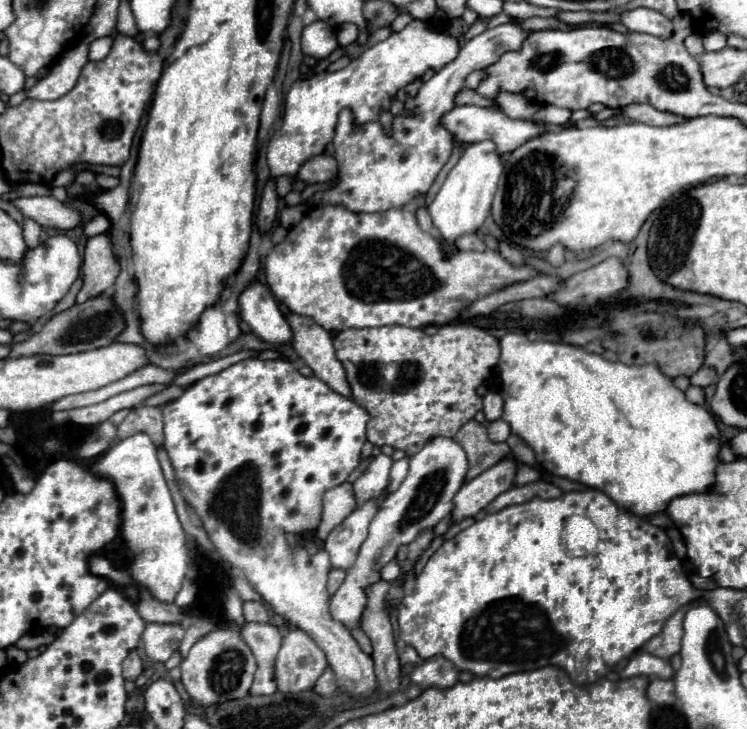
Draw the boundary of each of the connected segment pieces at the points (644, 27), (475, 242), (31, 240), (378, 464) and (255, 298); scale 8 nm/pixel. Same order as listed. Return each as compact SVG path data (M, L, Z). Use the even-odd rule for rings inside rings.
M648 8L624 12L622 24L630 32L652 34L652 36L658 36L658 38L670 38L672 36L672 20L666 18L664 14L660 14L656 10L648 10Z
M466 234L456 240L458 250L486 250L482 238L478 234Z
M30 218L24 220L24 242L28 248L34 248L36 244L40 244L40 232L42 232L40 224L36 224Z
M378 454L368 464L366 472L354 482L354 494L356 494L358 506L384 492L390 480L390 468L392 468L392 458L386 454Z
M252 282L238 298L240 318L254 330L254 334L270 344L286 344L292 340L292 330L284 320L276 298L268 286Z

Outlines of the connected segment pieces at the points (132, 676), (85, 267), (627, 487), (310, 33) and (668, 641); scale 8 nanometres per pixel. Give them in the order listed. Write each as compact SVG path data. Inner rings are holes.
M130 650L130 654L126 656L122 668L124 668L124 678L126 680L136 680L140 676L140 672L142 672L142 660L140 660L140 656L138 656L136 650Z
M104 232L88 238L82 264L84 286L76 302L80 304L80 300L88 300L88 296L98 296L100 292L110 290L118 274L120 274L120 262L112 252L110 236Z
M504 334L496 370L502 382L502 420L510 424L512 434L520 436L534 450L546 472L596 488L640 518L666 512L668 504L678 496L708 492L714 486L716 466L720 464L718 422L706 408L690 402L660 366L628 366L586 352L582 346L546 340L532 342L524 334Z
M312 22L302 30L302 52L314 58L326 58L338 48L336 32L328 22Z
M688 606L680 608L674 616L668 618L665 622L662 632L658 636L654 636L652 640L648 640L648 644L642 646L644 652L650 652L658 658L670 660L670 656L680 652L680 640L682 640L682 620L684 620L684 612L688 610Z

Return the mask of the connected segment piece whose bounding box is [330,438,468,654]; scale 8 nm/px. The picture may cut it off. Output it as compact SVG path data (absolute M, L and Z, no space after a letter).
M432 438L418 454L410 458L410 470L406 480L396 492L388 494L388 498L382 502L380 510L376 512L370 524L370 534L366 542L362 544L354 566L348 570L346 580L336 590L330 602L332 616L350 630L350 634L354 636L354 640L360 644L360 648L366 654L372 652L372 646L368 636L358 626L362 610L366 606L364 588L380 580L380 568L386 566L390 560L394 560L396 550L400 546L410 544L418 536L420 530L434 528L446 514L452 512L454 508L452 498L464 484L466 474L468 474L468 458L464 448L456 444L456 440L452 438Z

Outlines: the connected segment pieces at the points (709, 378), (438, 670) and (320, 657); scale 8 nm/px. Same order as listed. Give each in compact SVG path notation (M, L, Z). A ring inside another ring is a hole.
M702 366L700 372L694 374L690 380L692 380L694 386L702 386L702 388L704 386L710 386L716 380L716 370L714 368L708 368L708 366Z
M434 656L424 660L422 664L418 664L412 674L410 680L414 684L418 684L422 690L424 688L450 688L452 684L458 682L458 670L452 662L444 660L442 656Z
M288 630L276 656L276 684L280 692L304 692L314 686L328 662L316 642L302 630Z

